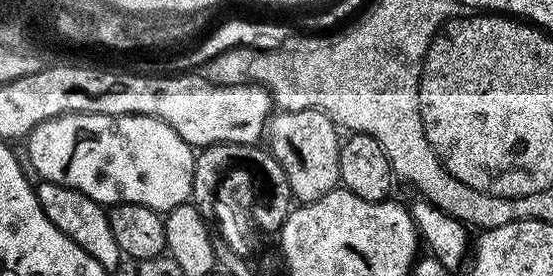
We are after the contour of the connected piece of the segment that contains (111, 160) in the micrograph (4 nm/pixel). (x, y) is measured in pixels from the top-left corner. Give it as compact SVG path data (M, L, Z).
M65 114L41 122L25 145L43 180L69 186L104 206L140 204L166 214L192 199L196 149L157 118Z

